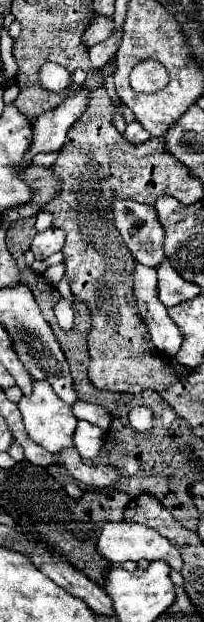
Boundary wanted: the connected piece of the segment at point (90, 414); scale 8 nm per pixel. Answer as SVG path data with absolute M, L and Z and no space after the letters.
M72 403L72 411L74 411L74 417L80 419L80 421L88 421L92 425L98 425L100 429L108 431L110 425L112 425L112 417L110 413L104 409L104 407L98 407L98 405L90 405L90 403Z

